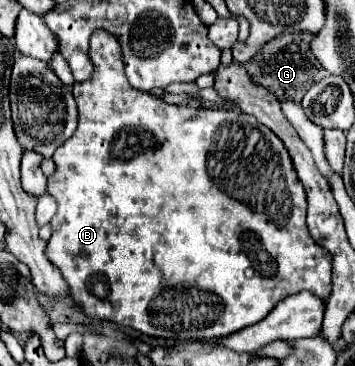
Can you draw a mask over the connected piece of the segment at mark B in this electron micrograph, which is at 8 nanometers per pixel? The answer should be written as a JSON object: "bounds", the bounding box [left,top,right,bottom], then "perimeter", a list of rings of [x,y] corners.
{"bounds":[46,29,332,341],"perimeter":[[[102,29],[94,31],[90,37],[90,59],[96,67],[94,77],[90,81],[74,85],[78,129],[60,149],[56,149],[52,157],[56,163],[56,171],[48,177],[48,191],[56,197],[58,211],[50,221],[52,237],[46,247],[46,257],[60,269],[62,277],[70,285],[72,299],[84,309],[84,313],[90,317],[114,321],[122,327],[130,327],[152,337],[212,341],[258,323],[274,309],[280,299],[288,295],[312,291],[318,297],[328,299],[332,281],[332,257],[324,247],[316,245],[308,233],[304,187],[300,185],[300,179],[292,169],[292,161],[282,141],[254,117],[248,117],[246,113],[240,113],[236,109],[226,111],[192,105],[170,105],[164,99],[134,89],[124,75],[118,41],[114,39],[114,35]]]}

